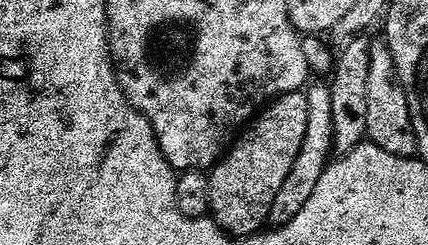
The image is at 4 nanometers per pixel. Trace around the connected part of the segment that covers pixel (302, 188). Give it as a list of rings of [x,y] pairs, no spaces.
[[[325,82],[312,84],[304,89],[307,98],[307,130],[303,130],[303,146],[299,146],[299,154],[295,154],[291,170],[279,185],[279,191],[275,193],[275,202],[271,202],[268,223],[273,226],[286,224],[291,218],[295,218],[295,214],[299,214],[299,210],[303,210],[303,202],[311,198],[311,190],[315,190],[315,182],[319,182],[319,174],[323,174],[333,152],[329,85]]]

